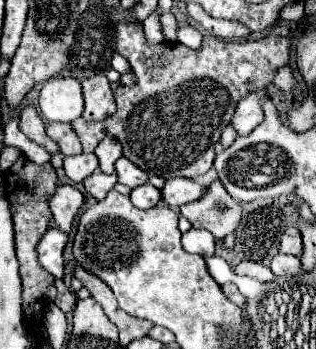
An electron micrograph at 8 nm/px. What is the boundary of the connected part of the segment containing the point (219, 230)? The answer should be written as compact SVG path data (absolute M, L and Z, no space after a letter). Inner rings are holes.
M220 181L210 183L206 195L198 199L198 203L188 203L180 207L180 213L192 223L194 229L210 231L216 241L222 241L228 233L238 227L240 211L240 203L226 193ZM218 203L222 203L224 209L220 209Z

